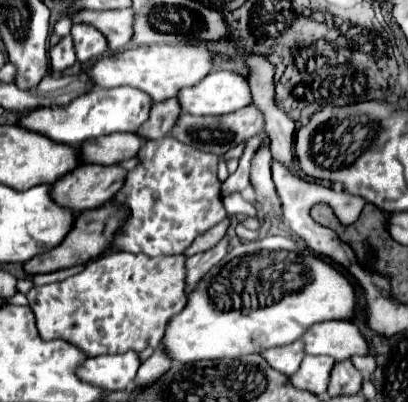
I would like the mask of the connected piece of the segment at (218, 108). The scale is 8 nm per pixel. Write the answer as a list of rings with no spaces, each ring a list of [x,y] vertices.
[[[213,71],[197,87],[177,93],[181,111],[191,115],[227,115],[251,105],[247,79],[231,71]]]

